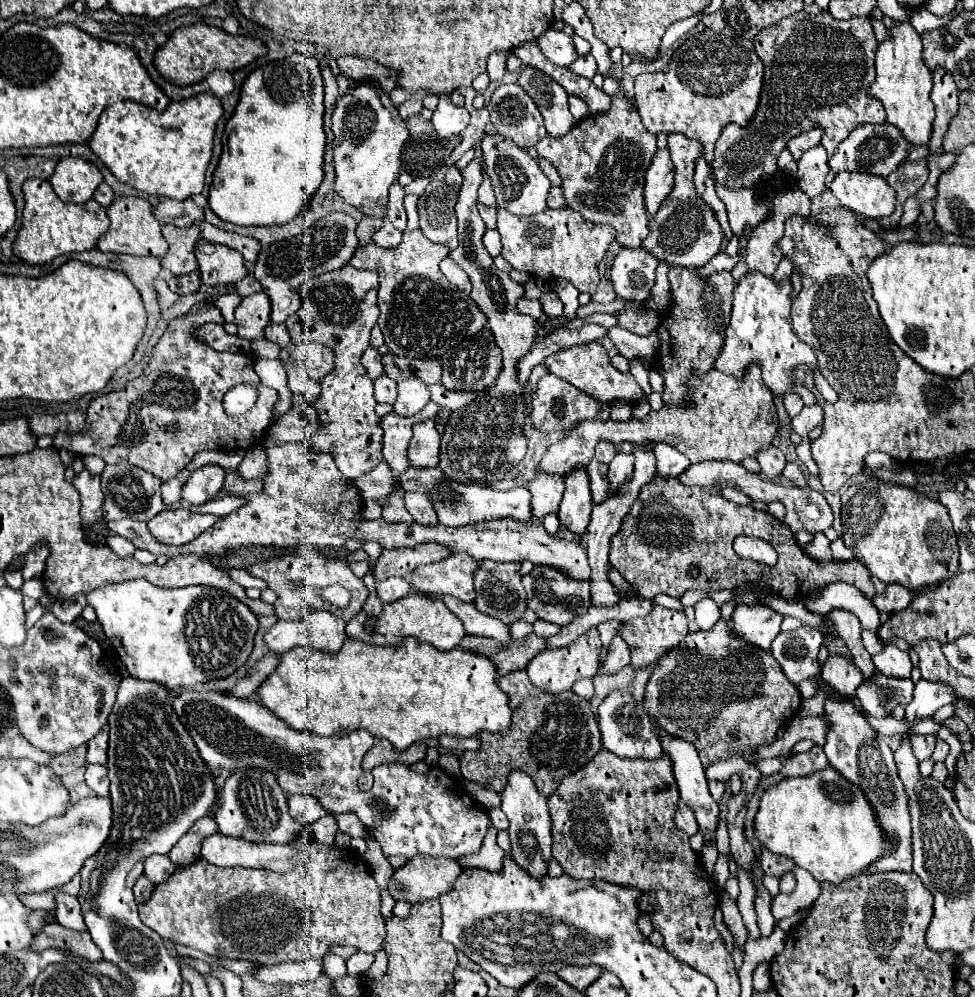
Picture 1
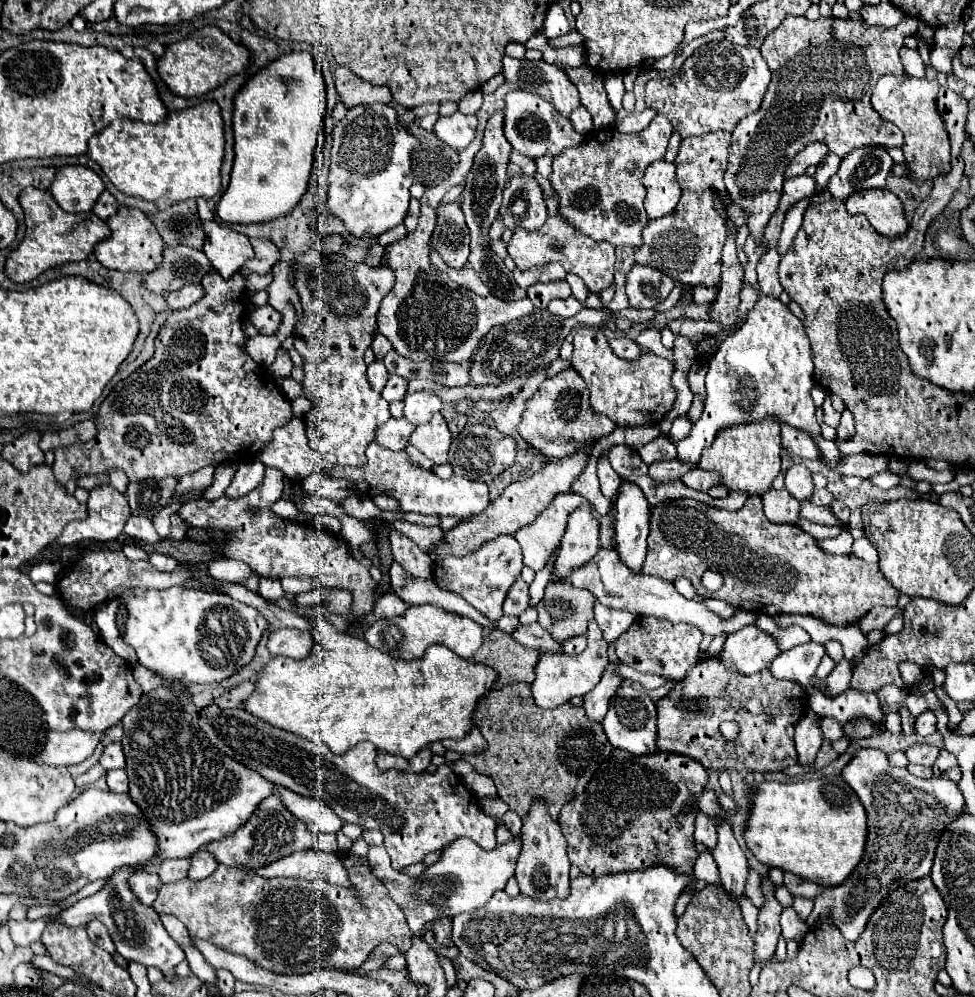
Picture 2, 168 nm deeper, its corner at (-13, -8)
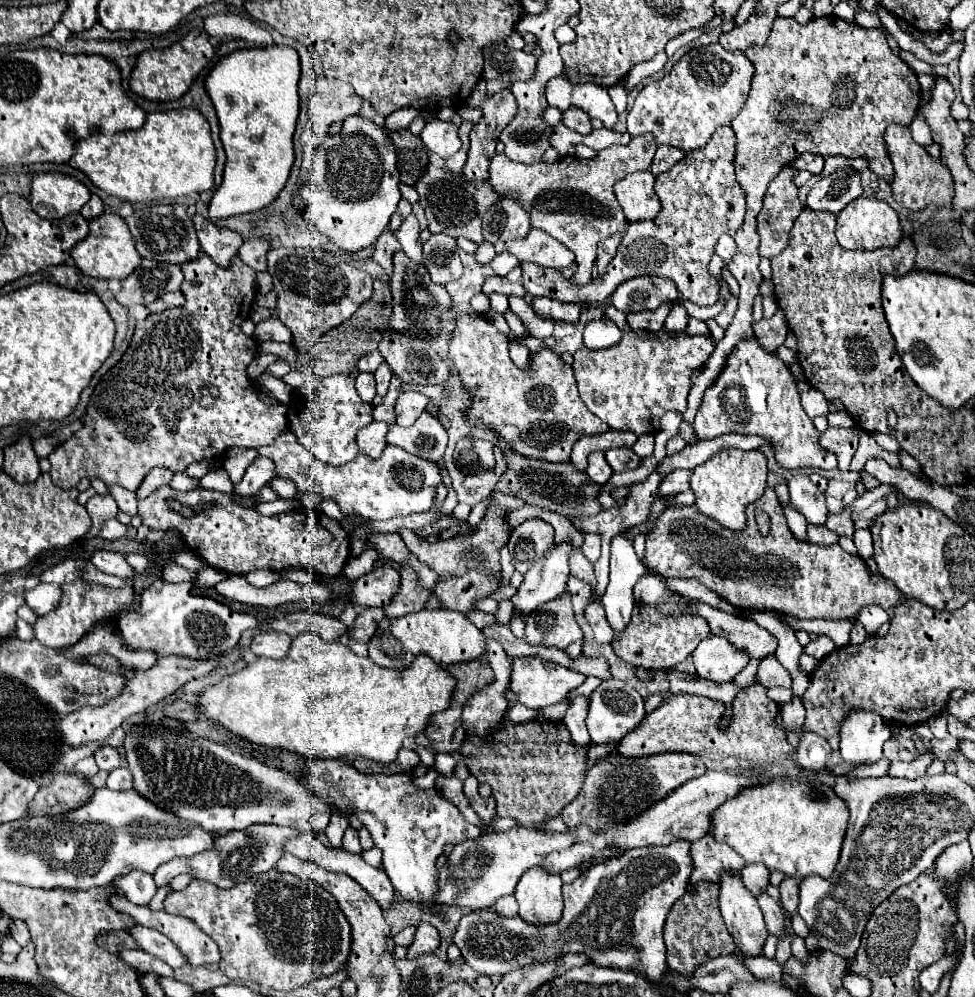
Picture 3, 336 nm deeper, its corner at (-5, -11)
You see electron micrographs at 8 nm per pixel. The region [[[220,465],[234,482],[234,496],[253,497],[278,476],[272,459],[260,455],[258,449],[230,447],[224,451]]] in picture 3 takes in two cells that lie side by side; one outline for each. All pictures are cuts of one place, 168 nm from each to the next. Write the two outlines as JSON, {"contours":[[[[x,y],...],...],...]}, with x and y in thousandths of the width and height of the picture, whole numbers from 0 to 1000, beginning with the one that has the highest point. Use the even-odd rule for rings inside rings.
{"contours":[[[[236,448],[230,452],[226,461],[226,466],[232,470],[237,483],[246,483],[251,471],[267,454],[265,450],[253,448]]],[[[266,455],[253,468],[247,482],[240,485],[240,497],[259,498],[271,486],[275,486],[284,477],[280,461]]]]}

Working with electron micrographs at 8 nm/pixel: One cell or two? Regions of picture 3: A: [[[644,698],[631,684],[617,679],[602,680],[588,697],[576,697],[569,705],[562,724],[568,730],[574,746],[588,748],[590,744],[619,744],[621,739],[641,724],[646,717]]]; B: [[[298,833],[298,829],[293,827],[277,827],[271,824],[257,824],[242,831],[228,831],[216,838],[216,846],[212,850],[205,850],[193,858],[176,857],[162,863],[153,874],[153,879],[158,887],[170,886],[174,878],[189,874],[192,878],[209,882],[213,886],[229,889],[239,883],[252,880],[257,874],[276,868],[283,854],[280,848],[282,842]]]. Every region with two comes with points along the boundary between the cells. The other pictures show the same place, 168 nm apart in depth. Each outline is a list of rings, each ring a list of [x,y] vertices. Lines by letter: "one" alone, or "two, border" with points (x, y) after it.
A: two, border (588, 698), (585, 710), (585, 726), (592, 743)
B: one

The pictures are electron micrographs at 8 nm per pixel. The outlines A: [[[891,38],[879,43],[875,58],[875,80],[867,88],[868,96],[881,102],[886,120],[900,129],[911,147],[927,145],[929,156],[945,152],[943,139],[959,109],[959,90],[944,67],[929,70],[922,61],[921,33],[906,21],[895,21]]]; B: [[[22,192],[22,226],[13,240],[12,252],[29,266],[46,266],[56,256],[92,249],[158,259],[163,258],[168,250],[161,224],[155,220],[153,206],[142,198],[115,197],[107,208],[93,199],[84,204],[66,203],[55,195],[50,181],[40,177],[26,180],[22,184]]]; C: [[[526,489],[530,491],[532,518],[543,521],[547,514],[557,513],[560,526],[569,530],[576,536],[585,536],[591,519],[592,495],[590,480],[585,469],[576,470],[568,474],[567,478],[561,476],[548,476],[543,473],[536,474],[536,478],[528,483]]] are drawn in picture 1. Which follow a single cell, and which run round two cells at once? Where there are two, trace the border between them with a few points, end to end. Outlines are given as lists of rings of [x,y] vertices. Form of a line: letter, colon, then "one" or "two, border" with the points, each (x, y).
A: two, border (933, 71), (929, 97), (934, 108), (934, 118), (927, 145)
B: two, border (107, 208), (106, 214), (109, 226), (96, 241), (96, 248)
C: two, border (565, 479), (564, 490), (557, 512)

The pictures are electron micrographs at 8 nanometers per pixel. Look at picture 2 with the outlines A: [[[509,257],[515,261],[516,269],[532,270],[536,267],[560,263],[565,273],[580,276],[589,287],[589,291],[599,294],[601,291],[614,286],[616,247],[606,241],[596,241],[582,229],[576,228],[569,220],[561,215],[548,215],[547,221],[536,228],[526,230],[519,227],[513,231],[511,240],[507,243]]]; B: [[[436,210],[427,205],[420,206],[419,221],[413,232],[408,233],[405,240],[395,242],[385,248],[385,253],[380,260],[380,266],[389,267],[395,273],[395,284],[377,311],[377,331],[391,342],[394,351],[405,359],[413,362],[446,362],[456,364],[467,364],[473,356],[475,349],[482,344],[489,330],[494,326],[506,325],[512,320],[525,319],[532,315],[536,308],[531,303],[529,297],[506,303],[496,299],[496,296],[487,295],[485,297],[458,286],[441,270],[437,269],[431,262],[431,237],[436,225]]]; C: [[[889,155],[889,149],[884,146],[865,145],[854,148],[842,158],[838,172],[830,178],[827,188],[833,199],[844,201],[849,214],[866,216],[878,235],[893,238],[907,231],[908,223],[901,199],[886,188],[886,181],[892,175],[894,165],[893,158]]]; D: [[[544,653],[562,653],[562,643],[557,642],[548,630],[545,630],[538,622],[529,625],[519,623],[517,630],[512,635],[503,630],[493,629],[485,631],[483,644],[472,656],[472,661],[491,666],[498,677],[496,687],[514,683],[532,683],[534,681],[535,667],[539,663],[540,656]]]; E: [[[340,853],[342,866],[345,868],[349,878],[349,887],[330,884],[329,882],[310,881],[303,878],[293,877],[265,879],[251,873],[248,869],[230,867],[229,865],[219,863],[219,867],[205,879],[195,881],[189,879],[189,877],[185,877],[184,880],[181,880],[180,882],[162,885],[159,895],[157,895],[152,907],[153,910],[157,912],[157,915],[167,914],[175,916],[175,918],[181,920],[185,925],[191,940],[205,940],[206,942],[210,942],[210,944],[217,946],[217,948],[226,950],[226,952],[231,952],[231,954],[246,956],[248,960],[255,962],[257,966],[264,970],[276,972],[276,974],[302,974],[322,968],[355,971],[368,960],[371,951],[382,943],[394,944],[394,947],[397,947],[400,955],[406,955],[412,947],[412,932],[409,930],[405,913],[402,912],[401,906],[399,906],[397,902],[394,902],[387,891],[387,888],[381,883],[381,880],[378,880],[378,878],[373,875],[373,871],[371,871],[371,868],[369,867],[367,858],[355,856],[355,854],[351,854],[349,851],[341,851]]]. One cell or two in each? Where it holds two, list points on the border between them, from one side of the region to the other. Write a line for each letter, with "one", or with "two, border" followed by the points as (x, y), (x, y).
A: one
B: one
C: two, border (885, 187), (871, 187), (854, 191), (844, 201)
D: two, border (512, 634), (519, 643), (541, 652)
E: one

